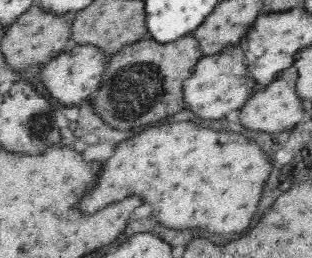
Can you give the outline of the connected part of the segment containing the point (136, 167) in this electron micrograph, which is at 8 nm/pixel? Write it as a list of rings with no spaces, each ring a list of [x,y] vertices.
[[[171,122],[147,128],[121,142],[115,148],[115,154],[105,162],[95,188],[79,202],[79,208],[91,214],[127,196],[141,196],[145,202],[153,204],[157,220],[167,228],[203,228],[211,234],[235,234],[251,224],[271,170],[271,158],[267,158],[263,148],[247,136],[217,132],[195,122]]]

